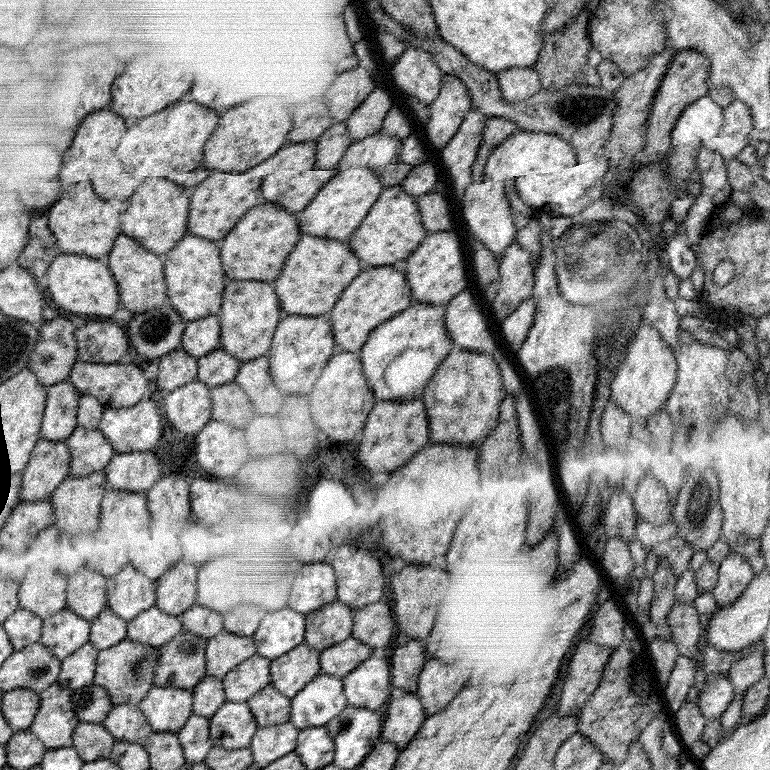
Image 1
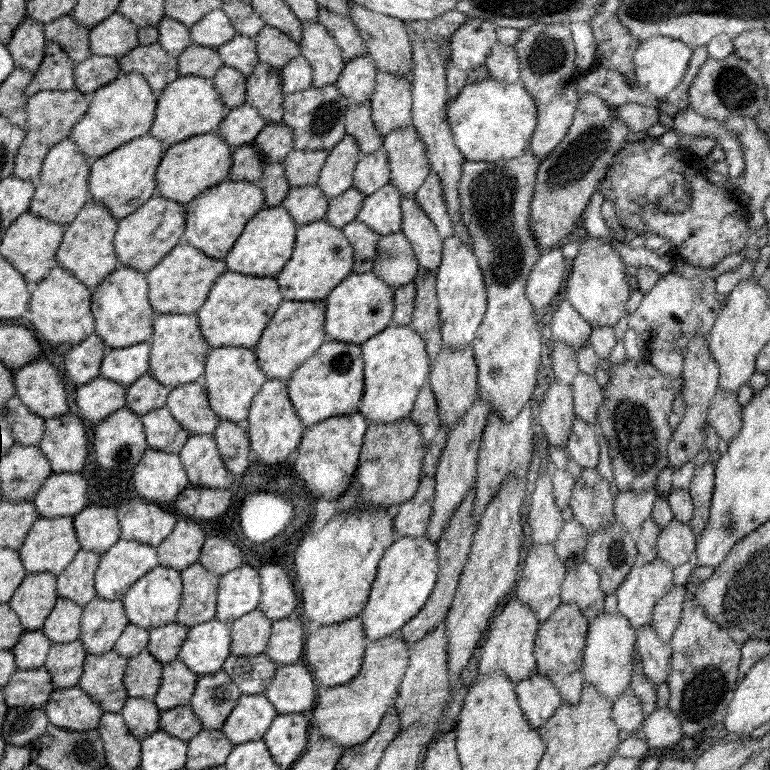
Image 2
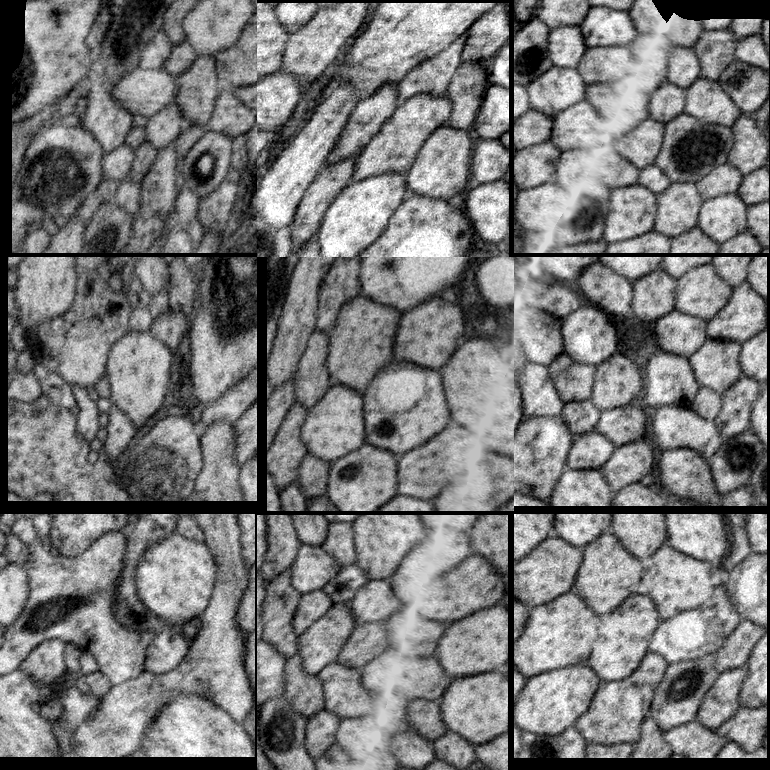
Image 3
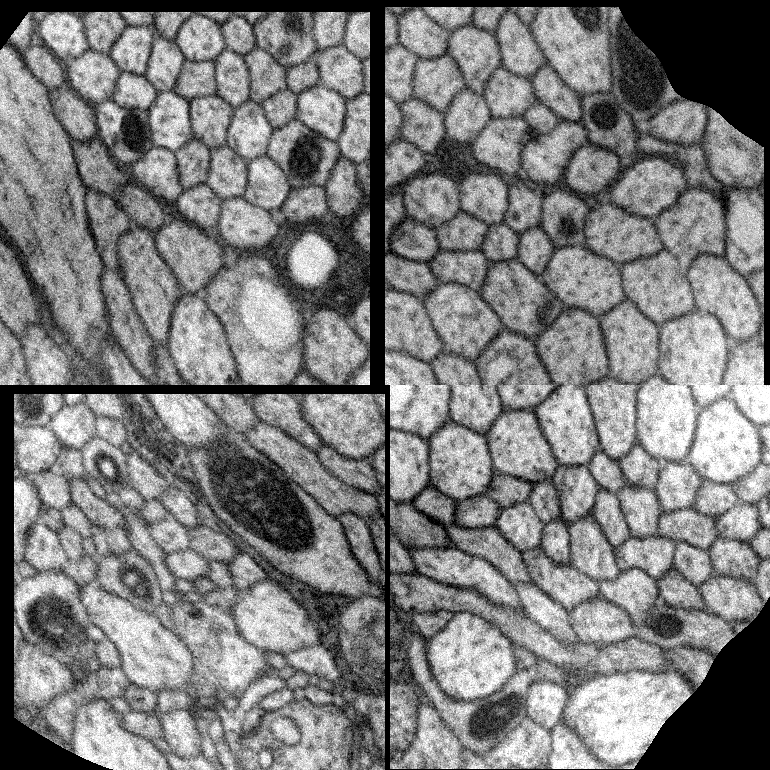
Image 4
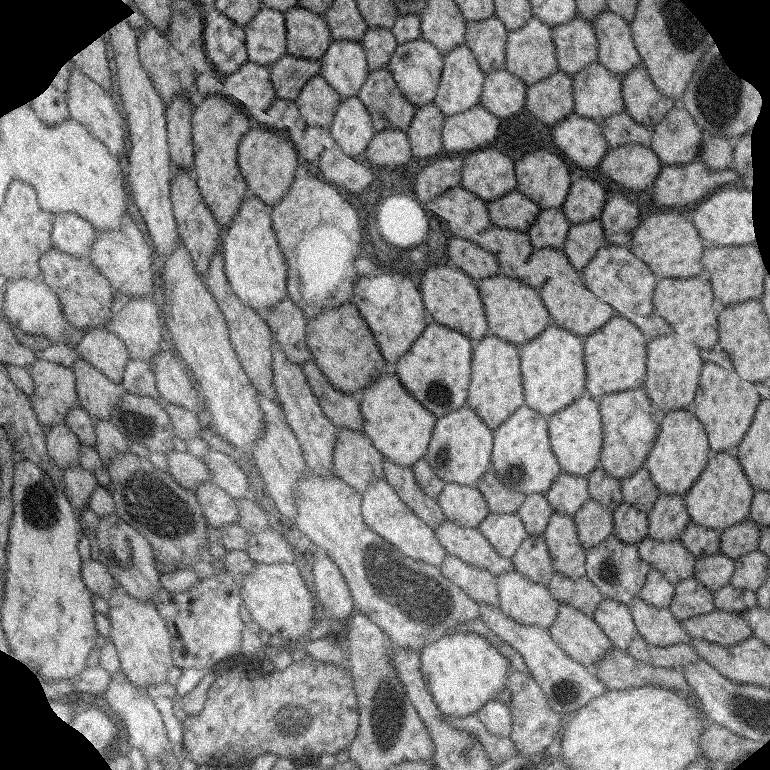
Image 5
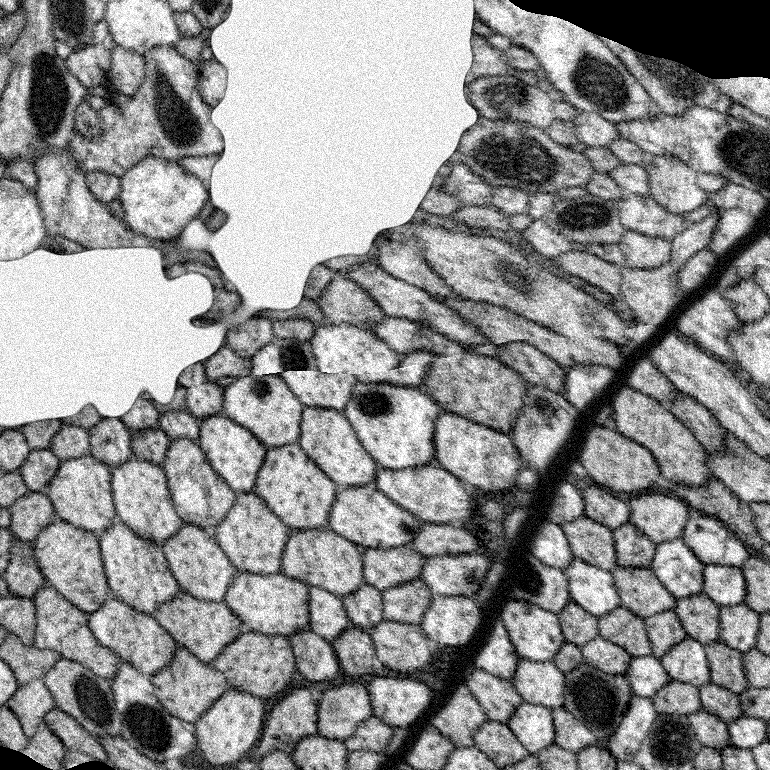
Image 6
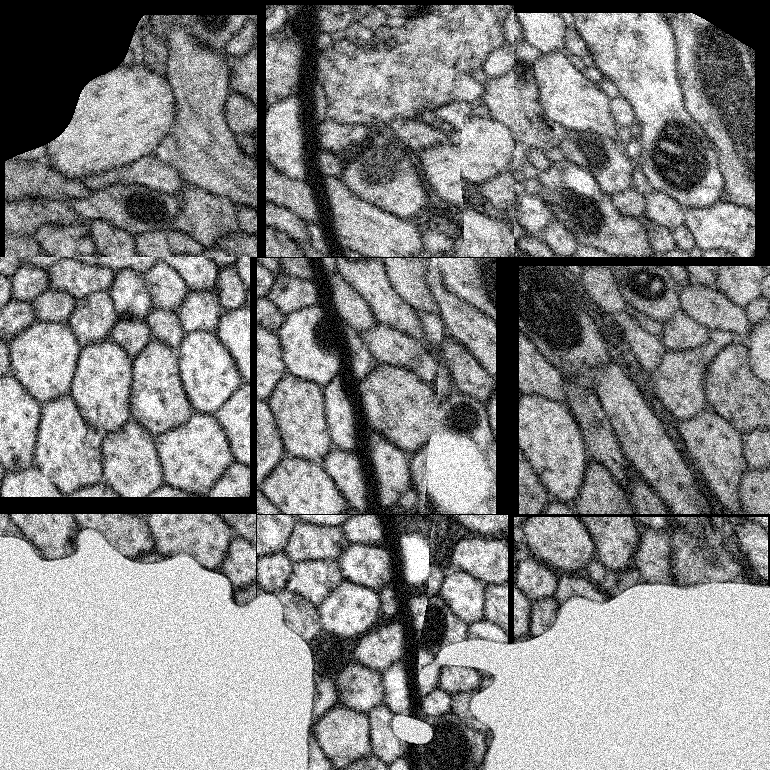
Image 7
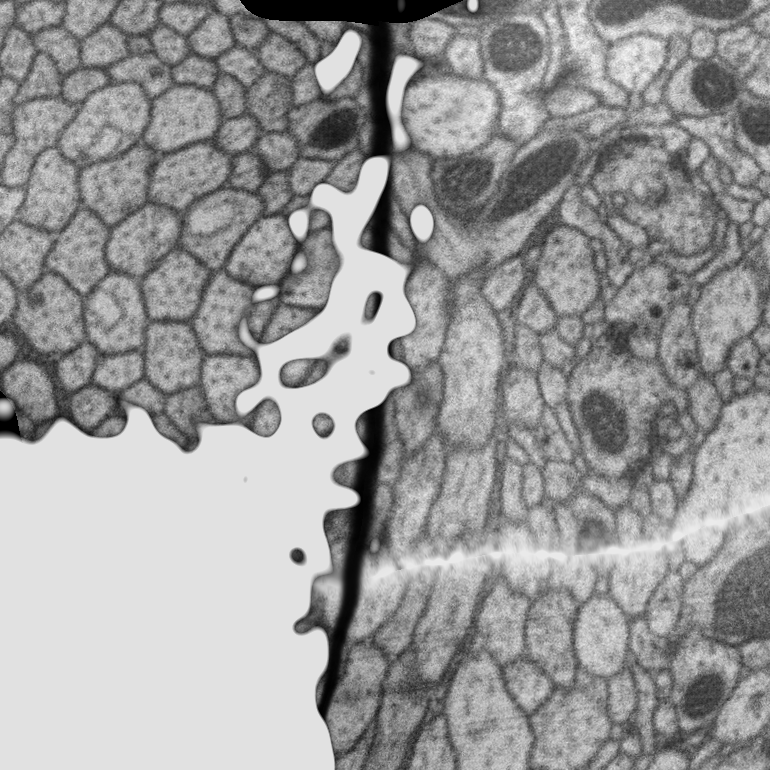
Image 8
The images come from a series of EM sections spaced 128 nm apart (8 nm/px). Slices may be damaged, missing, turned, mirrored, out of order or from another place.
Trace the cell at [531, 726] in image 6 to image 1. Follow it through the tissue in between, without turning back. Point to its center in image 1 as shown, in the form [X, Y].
[129, 594]

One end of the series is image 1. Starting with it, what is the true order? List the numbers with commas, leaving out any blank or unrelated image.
1, 4, 3, 7, 6, 5, 2, 8

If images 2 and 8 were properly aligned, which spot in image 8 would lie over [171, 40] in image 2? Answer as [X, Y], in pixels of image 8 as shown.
[175, 42]

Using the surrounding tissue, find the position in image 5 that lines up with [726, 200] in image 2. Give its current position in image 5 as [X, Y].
[246, 750]

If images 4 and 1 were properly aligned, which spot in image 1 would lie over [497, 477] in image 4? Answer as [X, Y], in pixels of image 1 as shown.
[421, 233]

